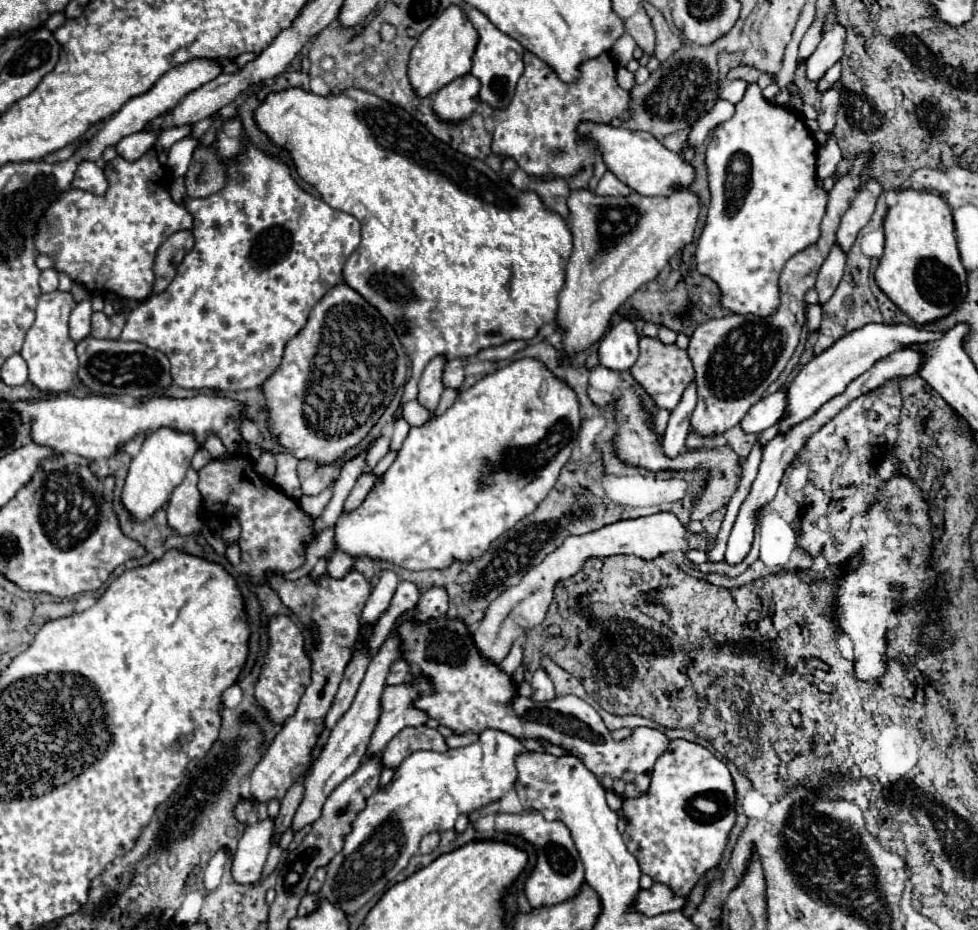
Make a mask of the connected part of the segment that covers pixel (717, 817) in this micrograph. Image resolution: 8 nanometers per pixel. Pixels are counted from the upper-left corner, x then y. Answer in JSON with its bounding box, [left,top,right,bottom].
[623,740,735,896]

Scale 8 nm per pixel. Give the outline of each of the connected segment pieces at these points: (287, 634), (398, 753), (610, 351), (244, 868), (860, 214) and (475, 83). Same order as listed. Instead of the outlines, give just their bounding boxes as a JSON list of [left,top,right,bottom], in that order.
[[255,616,311,722],[383,726,449,768],[599,318,639,370],[233,820,273,884],[837,180,883,252],[433,74,479,120]]

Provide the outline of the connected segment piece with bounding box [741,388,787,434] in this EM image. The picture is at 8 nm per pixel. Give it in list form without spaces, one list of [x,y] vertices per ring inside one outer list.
[[[779,388],[775,394],[751,406],[749,412],[741,420],[741,426],[745,432],[759,434],[767,430],[771,424],[775,424],[783,416],[785,408],[787,408],[787,388]]]

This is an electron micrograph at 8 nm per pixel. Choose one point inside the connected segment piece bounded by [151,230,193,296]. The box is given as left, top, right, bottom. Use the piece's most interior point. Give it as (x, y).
(171, 252)

